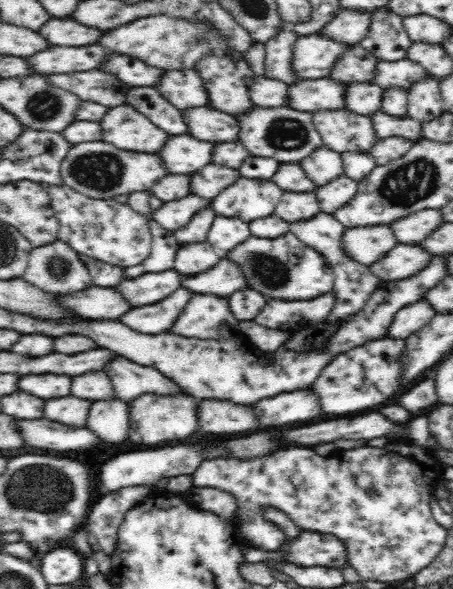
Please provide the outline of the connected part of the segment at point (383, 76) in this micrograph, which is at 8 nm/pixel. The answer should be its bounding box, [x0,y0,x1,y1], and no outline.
[372,58,430,91]

